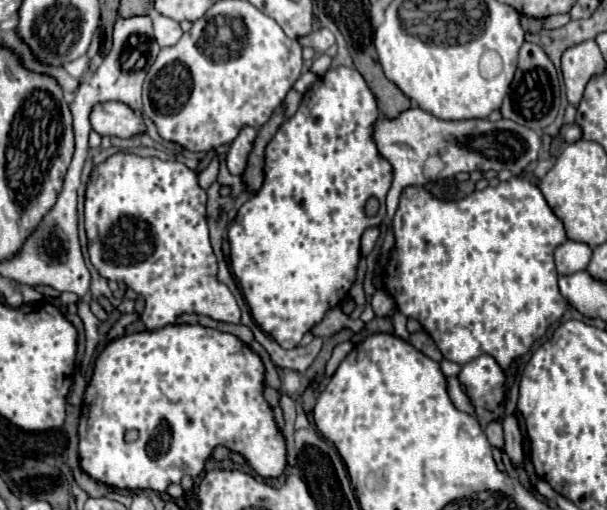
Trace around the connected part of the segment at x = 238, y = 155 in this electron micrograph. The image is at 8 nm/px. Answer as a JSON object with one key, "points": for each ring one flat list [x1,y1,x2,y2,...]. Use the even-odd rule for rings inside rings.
{"points":[[242,127,238,137,230,143,228,155,226,155,226,165,230,169,232,175,240,175,246,167,246,157,252,149,252,141,256,137,256,129,254,127]]}

